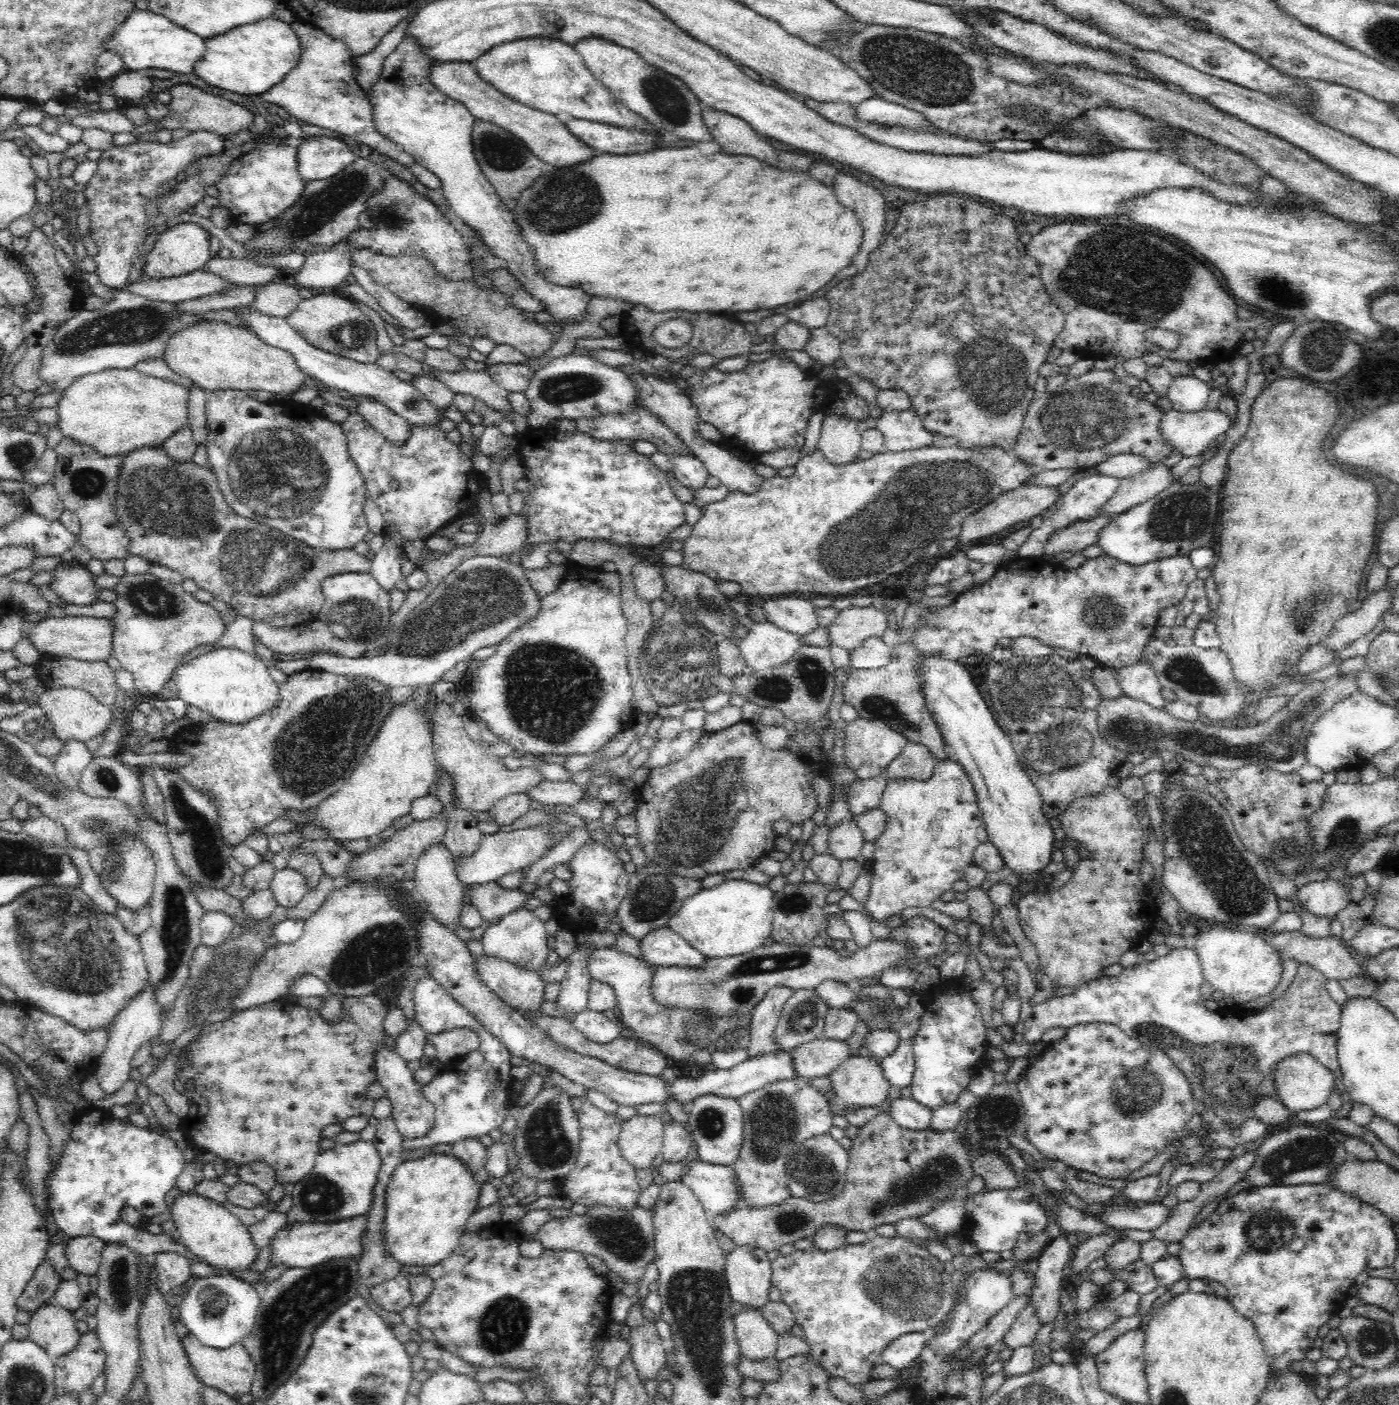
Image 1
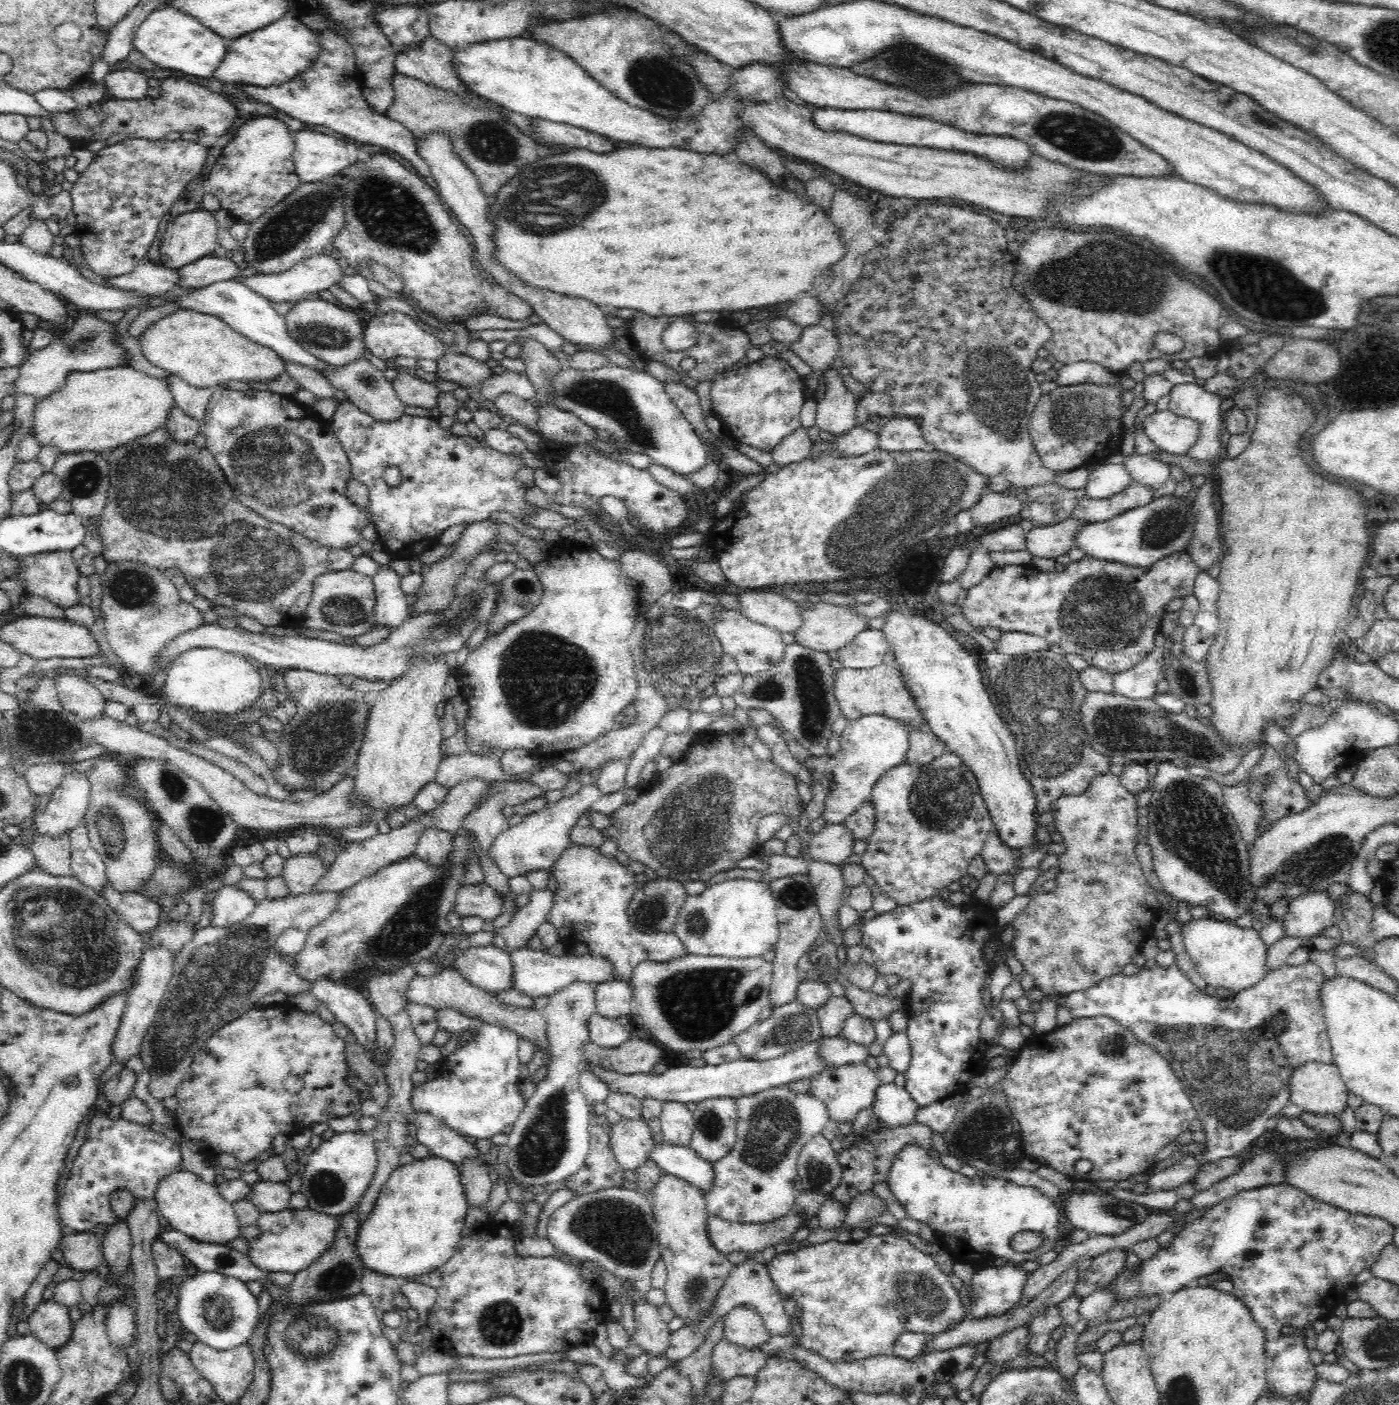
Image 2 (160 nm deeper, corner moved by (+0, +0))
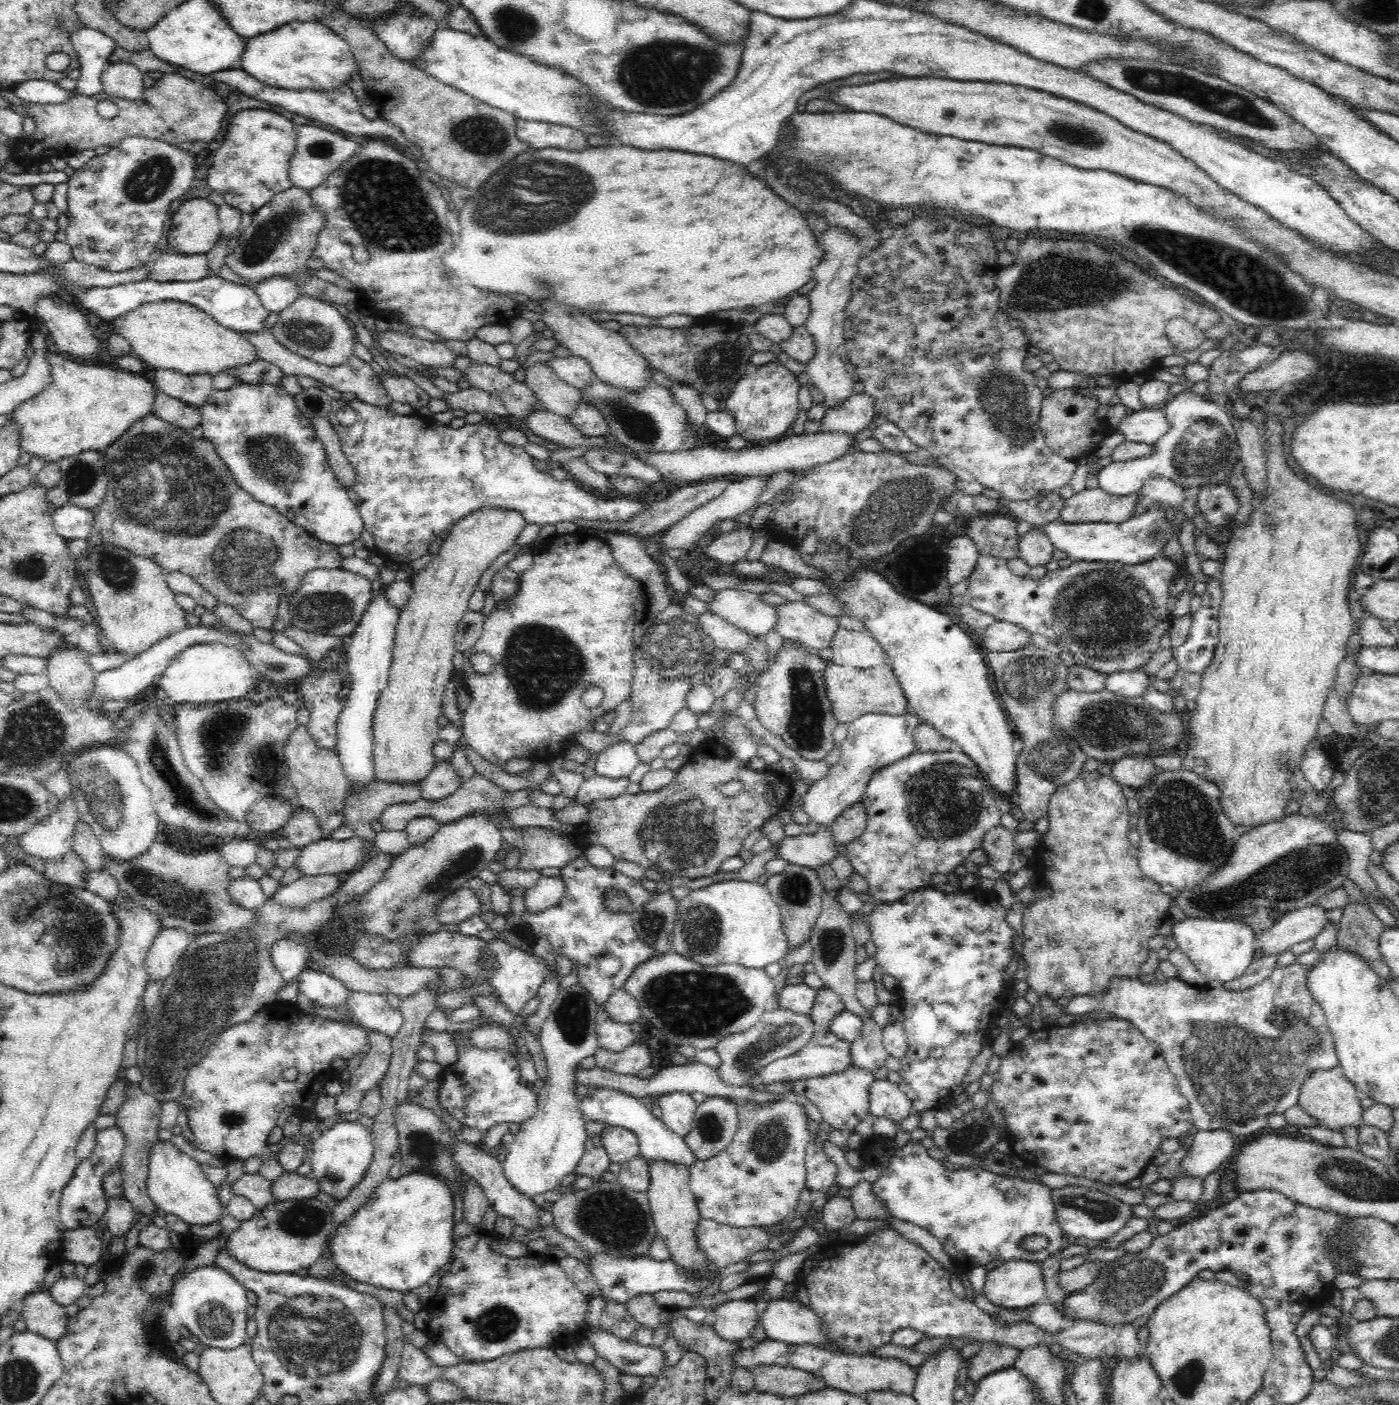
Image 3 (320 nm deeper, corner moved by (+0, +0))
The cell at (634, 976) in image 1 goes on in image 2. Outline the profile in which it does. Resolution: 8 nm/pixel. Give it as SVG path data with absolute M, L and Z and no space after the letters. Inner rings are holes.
M526 947L516 948L516 950L504 950L509 954L513 965L513 979L510 988L518 990L533 999L547 996L566 988L573 982L596 983L613 981L613 967L608 960L603 958L593 958L582 950L571 950L564 956L551 956L546 950L527 949Z

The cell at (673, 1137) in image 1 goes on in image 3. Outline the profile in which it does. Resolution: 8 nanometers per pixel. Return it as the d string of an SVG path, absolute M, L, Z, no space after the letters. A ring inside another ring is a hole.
M670 1092L661 1095L659 1099L662 1109L661 1121L681 1137L686 1136L690 1132L694 1115L698 1110L698 1104L692 1093Z

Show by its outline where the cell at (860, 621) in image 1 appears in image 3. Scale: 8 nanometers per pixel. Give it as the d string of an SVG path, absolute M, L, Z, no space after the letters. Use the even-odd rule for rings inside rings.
M794 600L776 604L776 624L774 630L782 639L797 641L797 645L816 648L827 654L833 642L836 617L823 614L804 601Z

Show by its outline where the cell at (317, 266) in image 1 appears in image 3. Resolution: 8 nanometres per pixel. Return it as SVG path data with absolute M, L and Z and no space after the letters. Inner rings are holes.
M274 277L267 278L263 281L260 281L258 284L255 284L255 291L258 293L260 297L260 302L268 314L270 312L279 313L282 312L285 308L288 308L296 298L298 298L300 294L300 287L296 285L300 280L296 280L296 282L292 281L292 279L288 279L286 277Z

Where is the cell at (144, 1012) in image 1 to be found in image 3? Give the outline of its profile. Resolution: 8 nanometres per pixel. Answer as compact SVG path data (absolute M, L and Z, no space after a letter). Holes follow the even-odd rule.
M162 928L147 952L146 967L150 980L165 980L189 944L190 934L183 928Z

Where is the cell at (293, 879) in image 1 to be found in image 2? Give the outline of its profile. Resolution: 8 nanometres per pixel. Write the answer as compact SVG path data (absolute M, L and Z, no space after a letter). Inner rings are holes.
M318 852L310 855L291 856L286 859L282 879L292 895L313 893L313 887L320 881L327 871L326 861L318 855Z

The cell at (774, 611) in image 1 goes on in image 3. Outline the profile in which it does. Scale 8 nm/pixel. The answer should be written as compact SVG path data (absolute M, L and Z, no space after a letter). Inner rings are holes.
M722 589L716 591L712 601L704 602L707 610L714 615L733 624L749 637L760 638L765 636L776 624L776 611L770 604L760 599L760 595L736 589Z

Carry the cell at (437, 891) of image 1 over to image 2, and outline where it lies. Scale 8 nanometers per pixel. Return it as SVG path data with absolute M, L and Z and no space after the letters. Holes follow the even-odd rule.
M425 829L418 838L415 854L418 859L440 867L453 850L452 840L453 836L444 830Z

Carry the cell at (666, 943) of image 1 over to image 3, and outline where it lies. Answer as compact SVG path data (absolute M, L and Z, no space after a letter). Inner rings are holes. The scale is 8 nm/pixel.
M584 856L561 869L560 876L565 882L566 896L558 905L549 907L543 912L530 913L525 908L526 912L522 913L522 924L518 924L517 934L526 938L531 944L539 938L546 938L556 955L570 959L580 979L578 985L588 993L599 1010L613 992L623 988L630 974L640 964L654 957L652 947L644 944L636 935L632 913L607 910L603 895L607 889L618 889L628 895L630 903L637 911L654 898L654 893L646 890L640 881L629 878L618 870L598 869L591 866ZM604 954L612 954L620 958L622 962L620 974L612 978L602 978L598 974L598 958L602 958Z

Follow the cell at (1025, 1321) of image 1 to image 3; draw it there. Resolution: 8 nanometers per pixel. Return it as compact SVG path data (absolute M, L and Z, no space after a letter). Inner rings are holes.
M982 1344L980 1352L967 1359L968 1379L975 1384L986 1375L1013 1367L1020 1351L1000 1344Z

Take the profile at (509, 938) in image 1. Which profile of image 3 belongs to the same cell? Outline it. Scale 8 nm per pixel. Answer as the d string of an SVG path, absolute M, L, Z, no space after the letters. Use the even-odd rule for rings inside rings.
M541 876L535 886L524 892L525 908L530 913L538 913L558 905L566 896L565 882L561 876Z

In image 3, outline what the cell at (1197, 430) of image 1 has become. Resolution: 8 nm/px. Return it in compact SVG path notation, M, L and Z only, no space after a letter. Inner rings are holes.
M1161 408L1142 409L1125 415L1120 420L1118 428L1109 426L1109 436L1121 434L1124 442L1134 442L1152 445L1156 443L1168 430L1170 426L1166 421L1165 414Z

